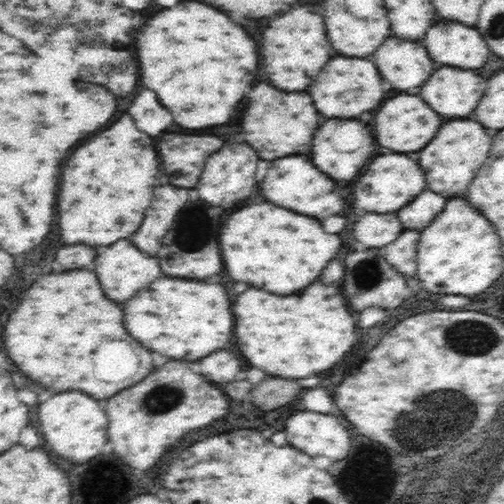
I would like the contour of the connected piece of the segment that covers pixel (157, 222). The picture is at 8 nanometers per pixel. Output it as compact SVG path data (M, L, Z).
M158 186L154 188L154 200L146 210L146 218L138 232L130 236L130 240L142 248L142 252L156 256L158 248L162 246L162 238L170 230L180 208L190 200L190 190L176 188L176 186Z

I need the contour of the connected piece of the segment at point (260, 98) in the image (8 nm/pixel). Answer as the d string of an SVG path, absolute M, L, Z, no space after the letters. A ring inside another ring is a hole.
M258 84L250 90L248 112L242 114L244 140L260 154L264 160L282 158L288 154L308 154L312 136L320 126L320 114L306 92L282 92L270 84Z

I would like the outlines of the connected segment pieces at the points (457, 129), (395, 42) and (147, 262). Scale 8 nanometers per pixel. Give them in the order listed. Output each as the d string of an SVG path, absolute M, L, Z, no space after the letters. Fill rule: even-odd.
M450 120L444 124L434 140L422 152L418 152L418 162L422 164L422 170L428 180L428 188L442 194L442 196L460 196L466 192L468 184L484 164L488 152L490 152L490 136L486 134L486 128L476 120Z
M388 38L370 60L376 60L380 74L388 82L394 82L392 88L396 90L420 88L438 68L424 44L402 38Z
M118 240L112 246L98 246L96 248L96 274L100 278L102 290L106 292L106 296L110 296L112 300L118 302L126 302L128 298L136 296L138 290L144 290L146 286L150 286L154 280L158 280L162 276L158 258L150 258L144 256L136 246L132 246L128 240Z

